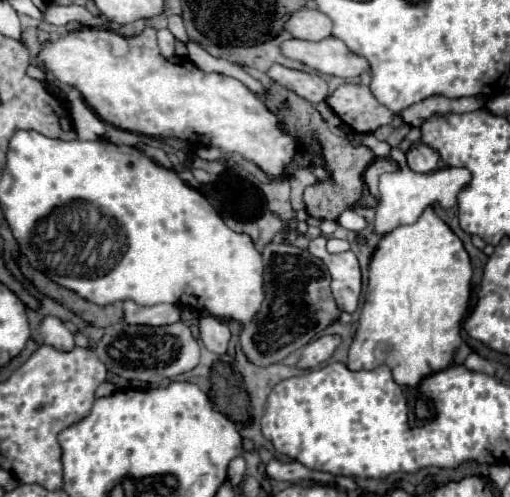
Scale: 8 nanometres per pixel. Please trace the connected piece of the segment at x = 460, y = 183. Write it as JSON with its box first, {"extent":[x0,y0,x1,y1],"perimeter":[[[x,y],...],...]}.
{"extent":[375,166,471,234],"perimeter":[[[407,166],[393,174],[383,174],[379,182],[379,206],[375,216],[375,230],[387,234],[403,224],[413,224],[423,214],[425,208],[439,204],[439,208],[449,210],[457,206],[457,194],[469,186],[471,172],[467,168],[441,168],[431,174],[419,174],[409,170]]]}

